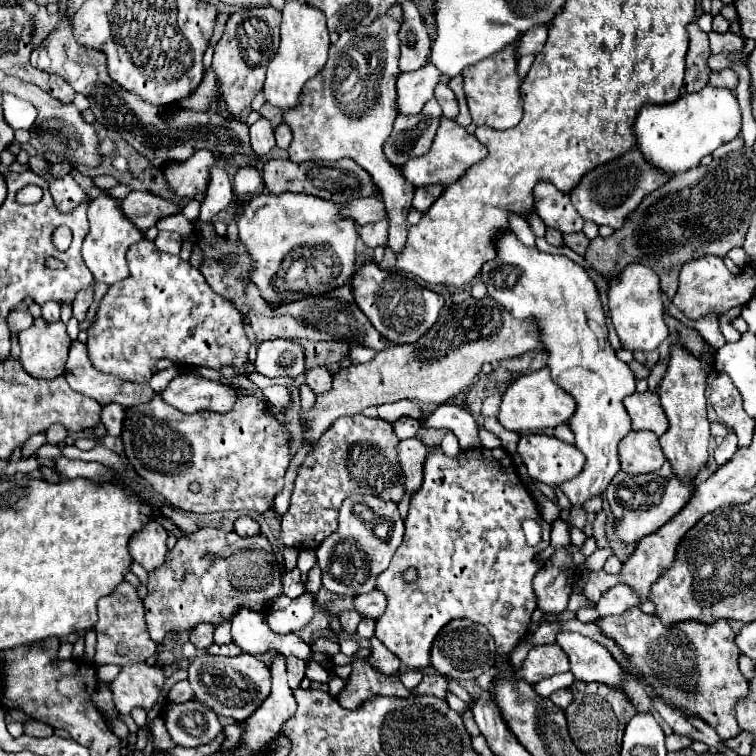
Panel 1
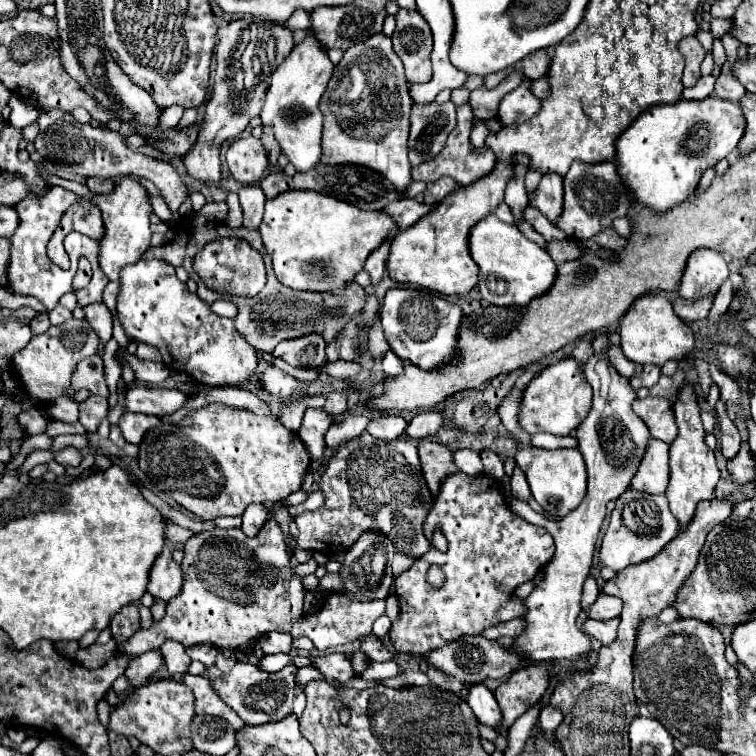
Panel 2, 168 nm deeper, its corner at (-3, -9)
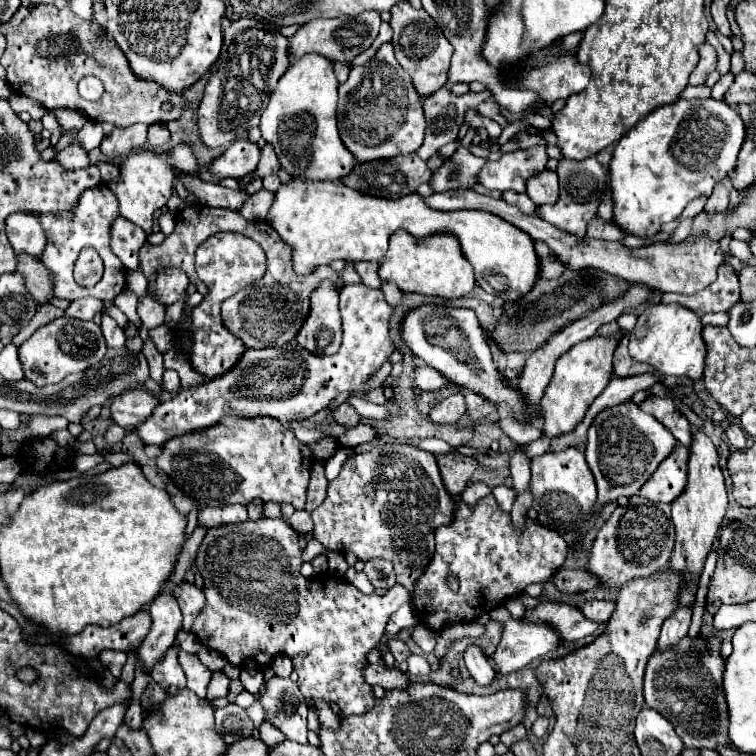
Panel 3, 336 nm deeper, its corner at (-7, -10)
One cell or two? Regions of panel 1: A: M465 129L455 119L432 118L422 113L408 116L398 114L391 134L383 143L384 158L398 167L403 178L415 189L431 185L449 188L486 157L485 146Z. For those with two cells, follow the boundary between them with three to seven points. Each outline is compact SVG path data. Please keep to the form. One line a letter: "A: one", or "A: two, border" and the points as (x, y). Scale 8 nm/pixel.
A: two, border (441, 118), (429, 149), (421, 155), (412, 157), (398, 167)

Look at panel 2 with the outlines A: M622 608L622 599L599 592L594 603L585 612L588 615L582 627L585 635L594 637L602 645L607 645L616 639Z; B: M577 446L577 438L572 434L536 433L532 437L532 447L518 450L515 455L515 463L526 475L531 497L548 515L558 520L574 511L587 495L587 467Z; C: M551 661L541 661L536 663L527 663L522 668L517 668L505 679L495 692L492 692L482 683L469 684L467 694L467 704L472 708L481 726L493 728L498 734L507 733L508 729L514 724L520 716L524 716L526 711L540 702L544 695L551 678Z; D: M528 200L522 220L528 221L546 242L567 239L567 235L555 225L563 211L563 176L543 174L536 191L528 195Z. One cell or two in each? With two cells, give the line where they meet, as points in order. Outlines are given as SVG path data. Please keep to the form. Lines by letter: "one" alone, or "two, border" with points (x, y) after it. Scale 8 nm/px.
A: two, border (618, 617), (614, 616), (604, 620), (588, 618)
B: two, border (532, 446), (548, 449), (558, 447), (576, 448)
C: two, border (494, 692), (493, 695), (501, 714), (501, 720), (494, 729)
D: two, border (528, 204), (537, 208), (554, 223)

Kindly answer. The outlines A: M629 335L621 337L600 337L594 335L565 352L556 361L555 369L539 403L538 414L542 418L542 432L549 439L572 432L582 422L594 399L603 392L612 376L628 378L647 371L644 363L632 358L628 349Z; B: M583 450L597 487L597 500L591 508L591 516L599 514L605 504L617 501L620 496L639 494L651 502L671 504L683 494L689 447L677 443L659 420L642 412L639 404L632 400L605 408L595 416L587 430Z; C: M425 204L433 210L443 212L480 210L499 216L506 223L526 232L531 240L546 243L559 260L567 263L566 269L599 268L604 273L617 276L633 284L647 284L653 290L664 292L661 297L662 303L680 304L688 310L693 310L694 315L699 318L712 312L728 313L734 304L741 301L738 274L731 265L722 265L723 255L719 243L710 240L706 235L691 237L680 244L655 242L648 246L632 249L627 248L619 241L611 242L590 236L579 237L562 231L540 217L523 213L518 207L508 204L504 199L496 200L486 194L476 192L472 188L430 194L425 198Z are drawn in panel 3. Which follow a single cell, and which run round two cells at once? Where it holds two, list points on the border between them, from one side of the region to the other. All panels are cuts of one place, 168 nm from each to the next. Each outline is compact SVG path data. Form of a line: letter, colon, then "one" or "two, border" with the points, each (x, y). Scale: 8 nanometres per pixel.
A: two, border (620, 337), (612, 354), (613, 375)
B: two, border (677, 443), (639, 488), (638, 493)
C: two, border (721, 264), (717, 268), (716, 278), (699, 291), (691, 294), (664, 293)

